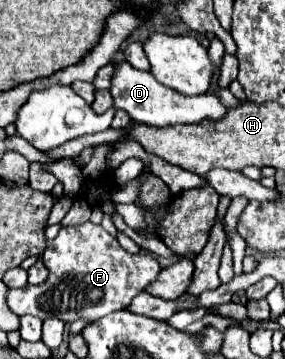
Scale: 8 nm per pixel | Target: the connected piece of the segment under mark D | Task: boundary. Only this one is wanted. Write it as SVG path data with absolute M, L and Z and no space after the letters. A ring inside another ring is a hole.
M127 61L115 63L109 91L113 95L117 109L127 111L133 121L157 125L157 127L179 125L179 123L199 123L203 119L221 119L227 111L215 95L207 95L207 93L197 95L197 97L181 95L181 93L161 85L149 71L139 71L133 65L129 65Z

